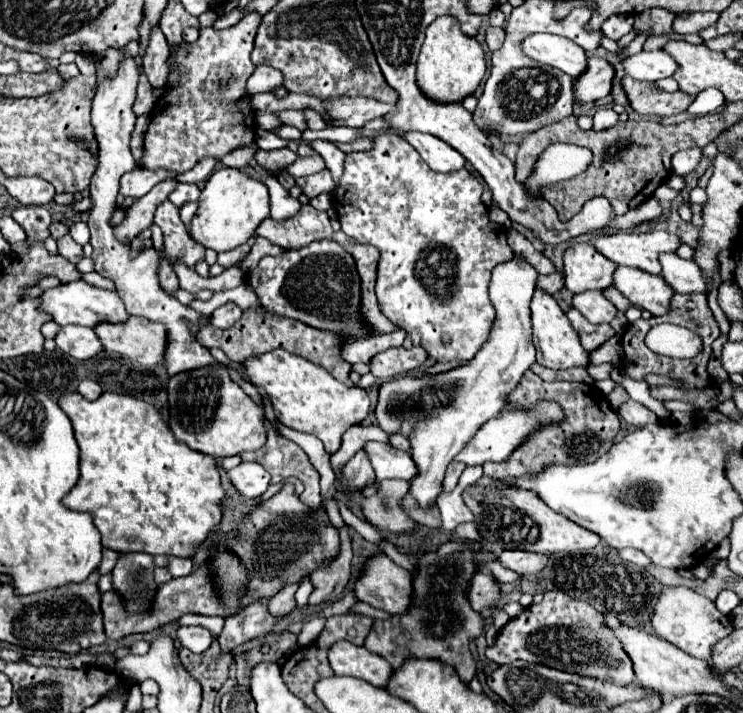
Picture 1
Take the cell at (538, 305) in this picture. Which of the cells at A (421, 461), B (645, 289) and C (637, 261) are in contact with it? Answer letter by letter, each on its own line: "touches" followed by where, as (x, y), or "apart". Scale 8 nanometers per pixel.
A: touches (531, 325)
B: apart
C: apart

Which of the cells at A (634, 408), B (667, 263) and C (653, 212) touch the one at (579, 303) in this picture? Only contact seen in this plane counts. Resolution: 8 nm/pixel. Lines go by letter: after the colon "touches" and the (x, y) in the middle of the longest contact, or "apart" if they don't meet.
A: apart
B: apart
C: apart

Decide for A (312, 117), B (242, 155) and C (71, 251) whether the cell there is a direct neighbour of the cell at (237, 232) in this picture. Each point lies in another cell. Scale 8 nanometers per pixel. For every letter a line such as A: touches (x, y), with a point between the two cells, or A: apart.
A: apart
B: touches (228, 166)
C: apart

